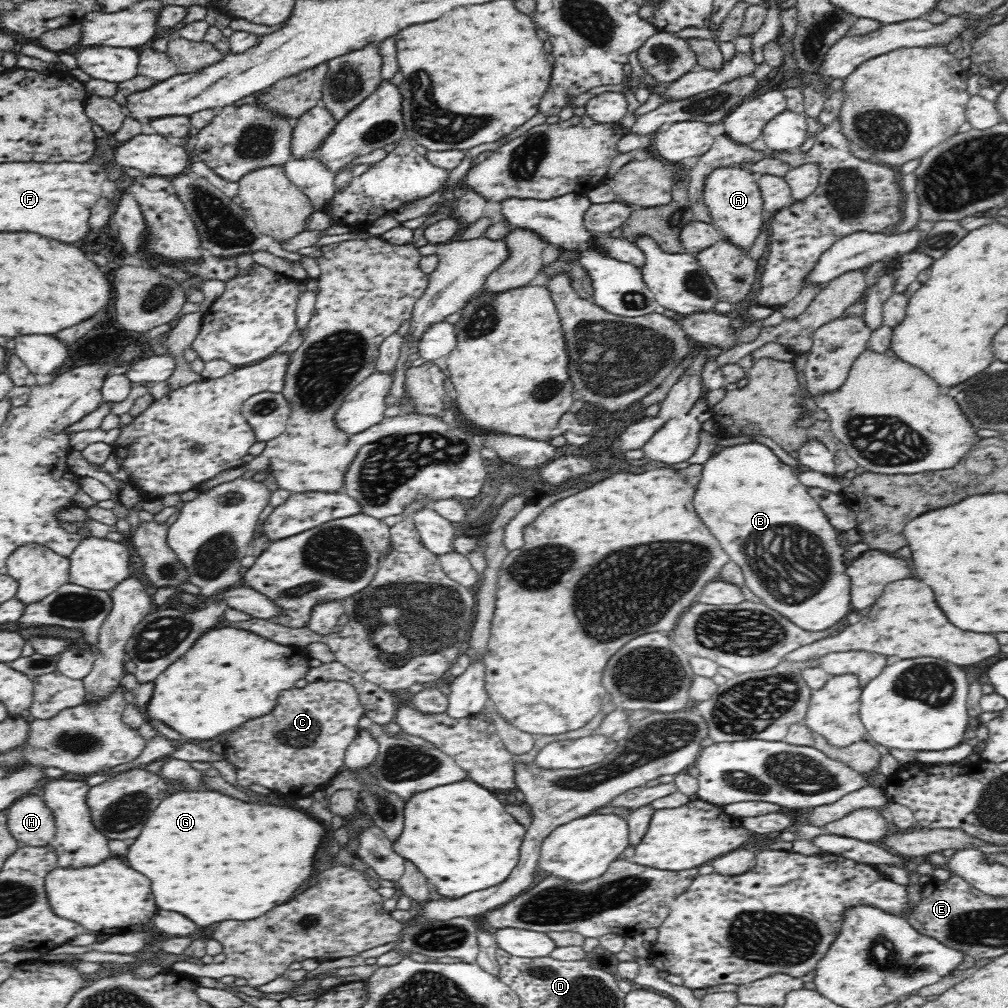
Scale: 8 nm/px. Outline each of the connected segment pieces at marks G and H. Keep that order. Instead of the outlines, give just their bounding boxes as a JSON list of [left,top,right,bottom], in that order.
[[126,790,326,926],[6,794,55,845]]

